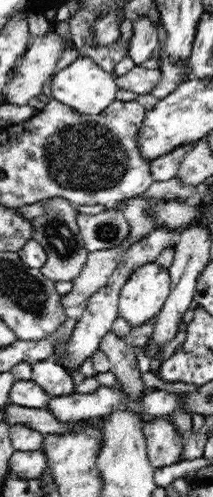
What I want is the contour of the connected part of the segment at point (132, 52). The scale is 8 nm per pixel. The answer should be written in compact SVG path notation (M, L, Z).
M136 16L133 20L134 35L128 46L128 54L133 59L136 66L150 60L152 52L158 45L157 31L149 21L149 18Z

